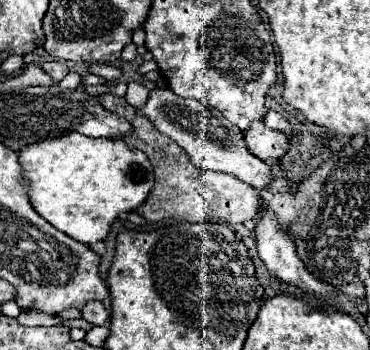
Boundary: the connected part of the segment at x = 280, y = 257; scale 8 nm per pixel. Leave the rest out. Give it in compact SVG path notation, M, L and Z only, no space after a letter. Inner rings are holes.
M264 207L264 213L260 213L260 217L254 217L254 223L256 223L254 233L256 233L256 245L258 245L260 259L264 261L266 269L268 269L272 275L276 275L278 279L282 279L282 281L286 281L286 283L290 283L290 285L300 287L304 293L314 293L314 295L320 295L320 297L330 297L330 295L332 295L334 289L332 289L330 285L318 281L316 277L312 277L312 273L308 273L308 271L304 269L304 263L302 263L300 257L296 255L296 245L294 245L294 241L290 239L288 231L278 225L276 215L274 215L268 207Z

